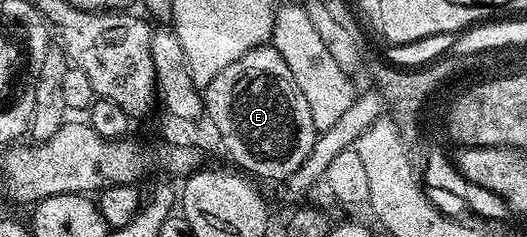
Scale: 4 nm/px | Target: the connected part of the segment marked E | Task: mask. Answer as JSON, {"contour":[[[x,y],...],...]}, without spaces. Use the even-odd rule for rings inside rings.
{"contour":[[[273,46],[254,48],[248,55],[224,66],[224,70],[220,70],[220,74],[208,82],[204,90],[204,101],[205,115],[210,115],[210,124],[218,131],[227,154],[239,164],[237,167],[243,173],[251,177],[263,176],[266,180],[285,181],[308,158],[314,146],[316,129],[312,111],[308,108],[308,99],[304,98],[284,58]]]}

